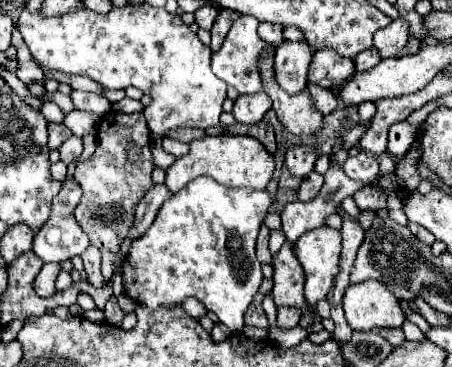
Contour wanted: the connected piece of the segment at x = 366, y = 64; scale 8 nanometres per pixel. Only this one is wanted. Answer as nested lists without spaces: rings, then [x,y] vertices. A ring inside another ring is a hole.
[[[370,47],[370,49],[366,49],[366,51],[362,51],[362,53],[356,55],[356,59],[354,59],[354,63],[356,63],[356,71],[370,69],[370,67],[376,65],[380,59],[382,59],[382,57],[380,57],[378,49],[376,49],[376,47]]]

